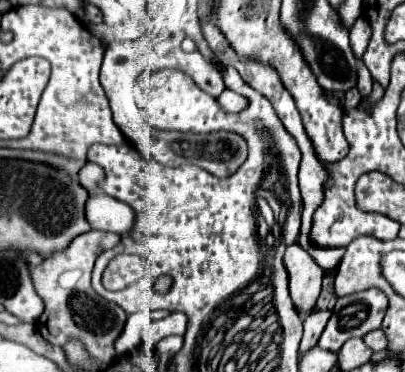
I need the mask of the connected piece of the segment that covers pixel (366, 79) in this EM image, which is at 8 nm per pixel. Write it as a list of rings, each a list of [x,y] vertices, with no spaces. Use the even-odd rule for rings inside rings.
[[[361,66],[361,68],[359,68],[359,78],[357,78],[357,88],[359,88],[359,92],[361,92],[363,98],[369,96],[371,86],[373,86],[373,78],[371,78],[371,74],[369,74],[369,70],[367,70],[365,66]]]

